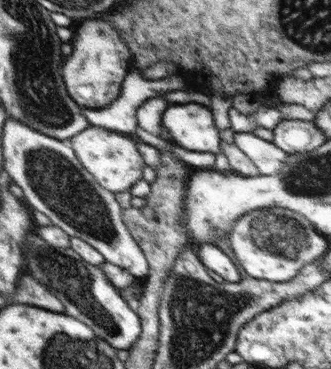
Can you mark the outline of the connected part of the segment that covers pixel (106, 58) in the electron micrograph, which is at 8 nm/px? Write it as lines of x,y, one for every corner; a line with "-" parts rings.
95,16
76,28
74,50
64,62
62,74
67,93
78,102
80,108
100,109
112,103
121,93
122,81
133,68
132,51
121,38
121,32
103,16

